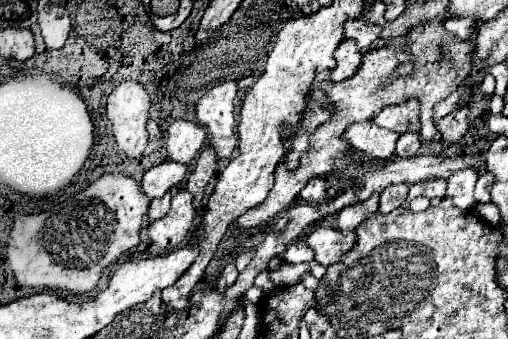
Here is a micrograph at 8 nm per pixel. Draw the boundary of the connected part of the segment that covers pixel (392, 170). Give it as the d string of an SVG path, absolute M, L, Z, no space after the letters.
M413 156L389 160L383 170L367 172L363 190L359 192L359 202L367 200L373 192L383 192L385 186L407 182L415 184L427 178L449 178L451 172L461 168L483 168L483 156L465 156L465 158L437 158L437 156Z

